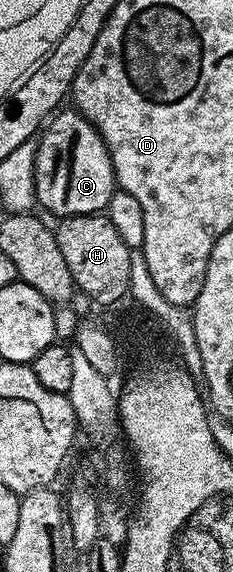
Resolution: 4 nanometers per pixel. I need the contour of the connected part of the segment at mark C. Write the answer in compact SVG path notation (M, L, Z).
M76 109L64 110L48 119L39 134L41 142L36 143L37 202L56 216L101 214L108 207L115 189L109 149L92 122L87 121Z

